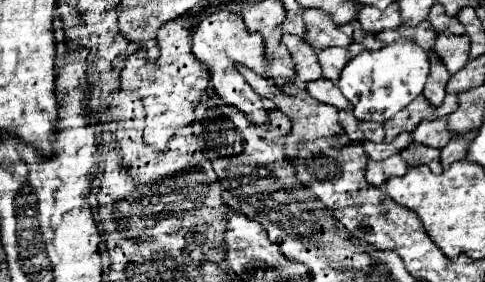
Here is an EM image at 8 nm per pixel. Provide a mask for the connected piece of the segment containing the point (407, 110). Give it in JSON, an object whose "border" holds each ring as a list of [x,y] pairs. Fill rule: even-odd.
{"border":[[[418,95],[408,107],[404,107],[404,111],[400,111],[400,115],[396,115],[396,117],[388,119],[388,123],[384,123],[384,129],[386,129],[384,143],[390,143],[402,131],[412,131],[424,119],[440,119],[444,115],[450,115],[456,107],[458,107],[456,95],[446,95],[444,105],[440,105],[440,107],[430,105],[424,99],[424,95]]]}

